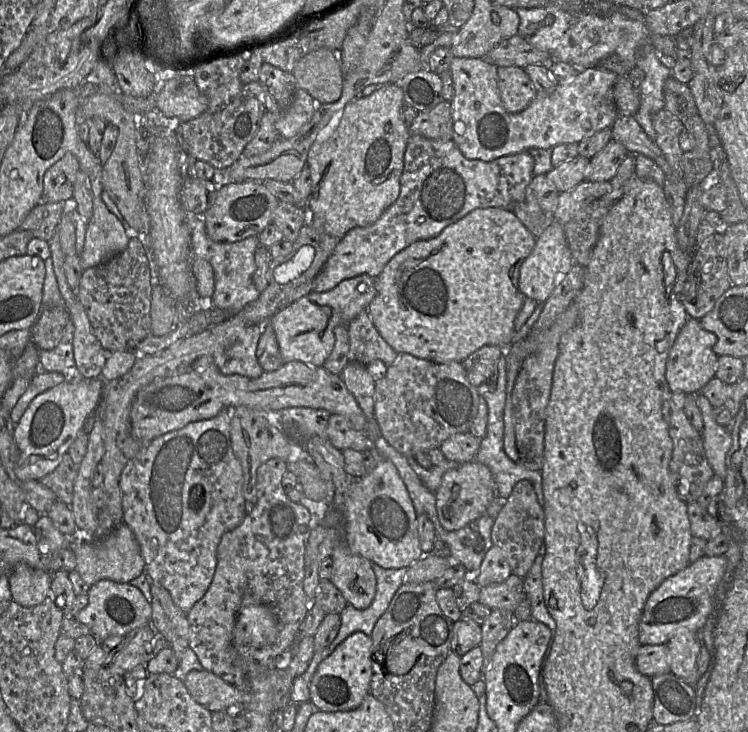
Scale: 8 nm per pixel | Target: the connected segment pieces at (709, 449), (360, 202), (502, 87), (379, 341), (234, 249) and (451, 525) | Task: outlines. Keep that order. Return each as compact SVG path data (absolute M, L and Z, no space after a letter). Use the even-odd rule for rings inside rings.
M701 392L696 394L696 403L703 416L702 439L708 462L714 474L724 481L727 475L726 456L732 445L731 431L716 422L714 407Z
M396 84L380 85L371 95L348 103L338 124L319 133L307 156L312 183L307 224L338 239L355 227L374 224L400 194L404 153L411 137L400 115L404 94Z
M497 67L500 99L509 113L519 113L535 98L537 92L524 69Z
M363 310L348 325L349 362L368 365L375 360L392 365L398 353L381 337L367 310Z
M186 211L186 218L191 232L192 256L208 261L214 271L214 293L207 301L207 306L221 313L235 315L260 295L253 283L256 271L255 252L260 245L259 237L252 236L237 242L215 242L208 237L202 216Z
M474 460L458 465L454 469L446 471L442 477L440 486L435 493L436 511L441 526L448 531L459 530L468 524L478 520L486 514L491 501L496 497L496 485L491 470L484 464Z

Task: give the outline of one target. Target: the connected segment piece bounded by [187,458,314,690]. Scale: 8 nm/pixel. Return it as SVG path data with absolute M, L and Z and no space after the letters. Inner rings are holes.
M272 458L258 468L257 502L237 528L222 536L217 548L217 565L213 579L204 596L193 605L187 614L188 647L196 654L203 669L212 672L239 690L247 690L247 680L242 669L239 668L239 659L254 659L262 666L276 667L276 663L282 658L282 652L292 648L296 643L309 606L310 599L304 592L303 581L306 544L310 531L314 527L314 509L294 503L288 498L282 486L286 472L287 462L279 458ZM249 604L261 604L272 611L277 624L277 637L273 643L261 648L233 645L232 633L238 610L240 606Z

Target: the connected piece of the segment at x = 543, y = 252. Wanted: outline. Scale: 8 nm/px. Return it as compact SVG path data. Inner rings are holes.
M554 221L537 237L532 253L520 267L519 289L525 298L533 299L539 304L549 298L553 290L560 284L574 265L574 260L566 239L564 225Z

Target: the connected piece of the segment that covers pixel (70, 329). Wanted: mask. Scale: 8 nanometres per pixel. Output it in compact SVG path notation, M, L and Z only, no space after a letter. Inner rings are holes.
M70 320L63 331L59 344L51 350L39 350L40 370L61 373L66 382L80 381L82 376L78 371L73 352L74 325Z

